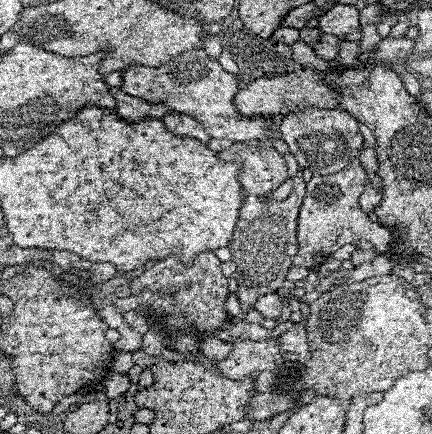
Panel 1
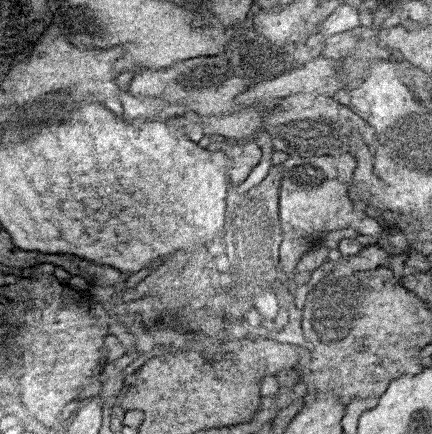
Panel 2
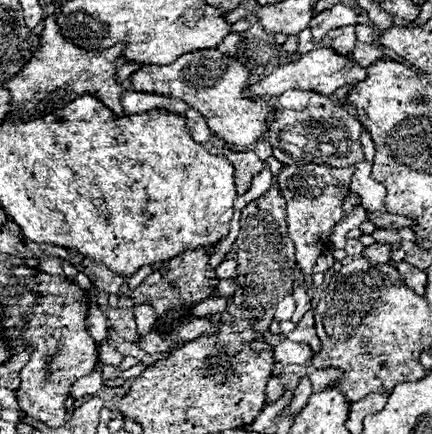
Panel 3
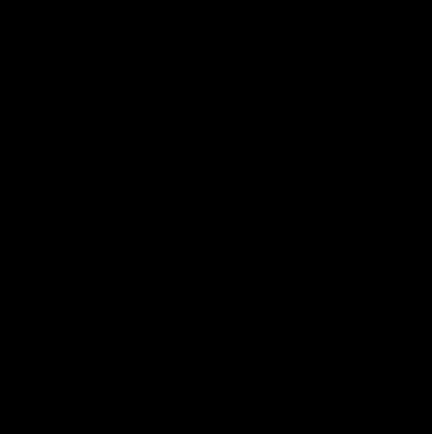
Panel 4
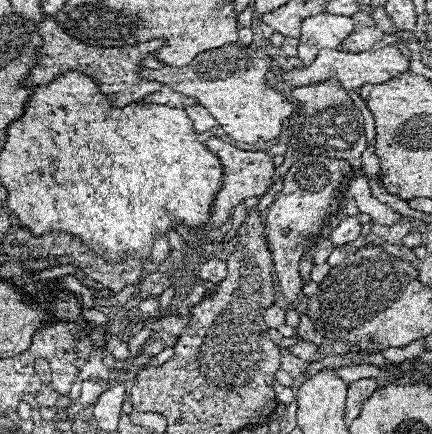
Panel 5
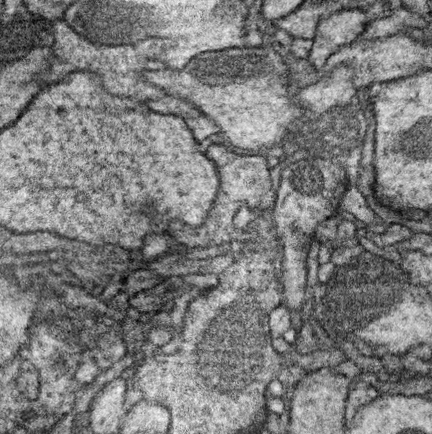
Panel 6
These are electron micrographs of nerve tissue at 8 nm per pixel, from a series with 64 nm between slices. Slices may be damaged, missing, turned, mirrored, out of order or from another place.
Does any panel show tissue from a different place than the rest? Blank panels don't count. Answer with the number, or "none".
none

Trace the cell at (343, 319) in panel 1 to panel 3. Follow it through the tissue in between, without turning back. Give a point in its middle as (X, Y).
(369, 324)

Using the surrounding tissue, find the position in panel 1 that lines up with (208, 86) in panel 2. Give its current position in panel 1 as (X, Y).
(205, 81)

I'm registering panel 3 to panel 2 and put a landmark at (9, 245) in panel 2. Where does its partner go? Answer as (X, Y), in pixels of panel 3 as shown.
(17, 236)

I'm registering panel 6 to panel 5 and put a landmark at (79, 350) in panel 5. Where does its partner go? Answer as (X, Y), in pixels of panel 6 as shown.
(69, 358)

